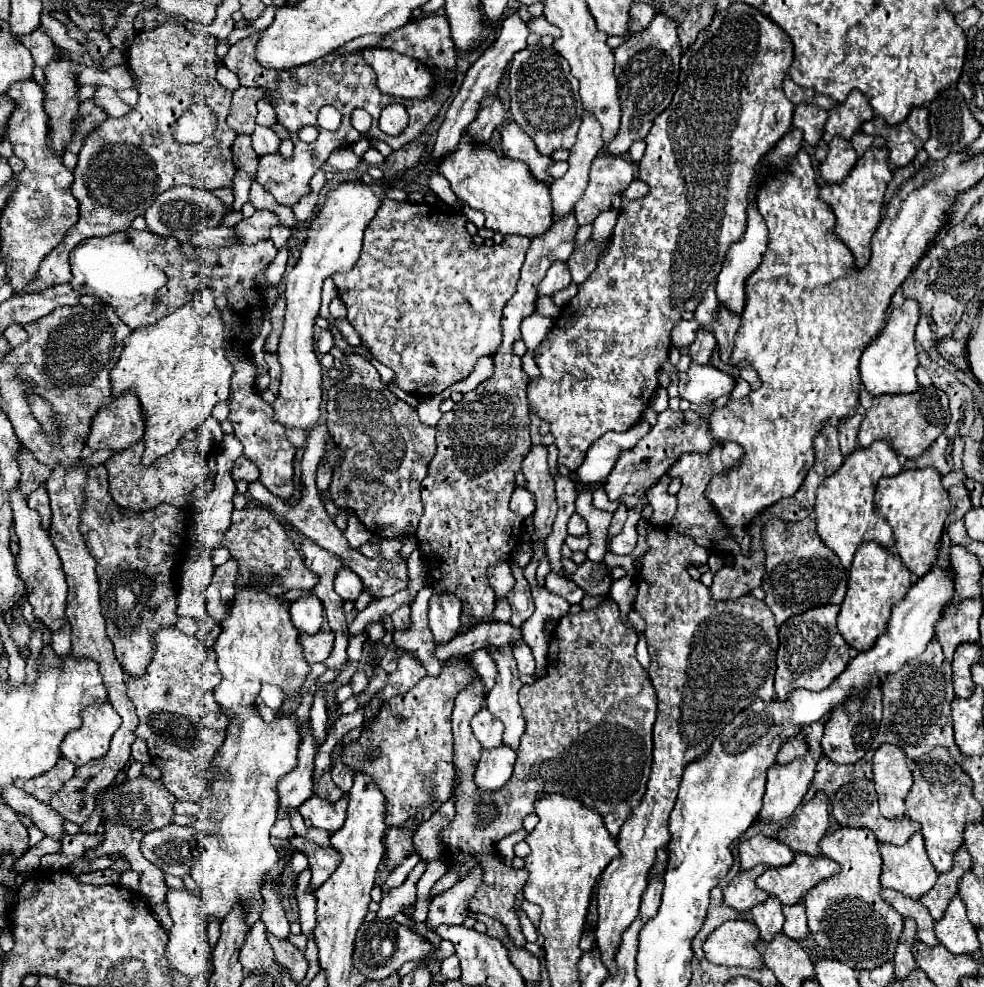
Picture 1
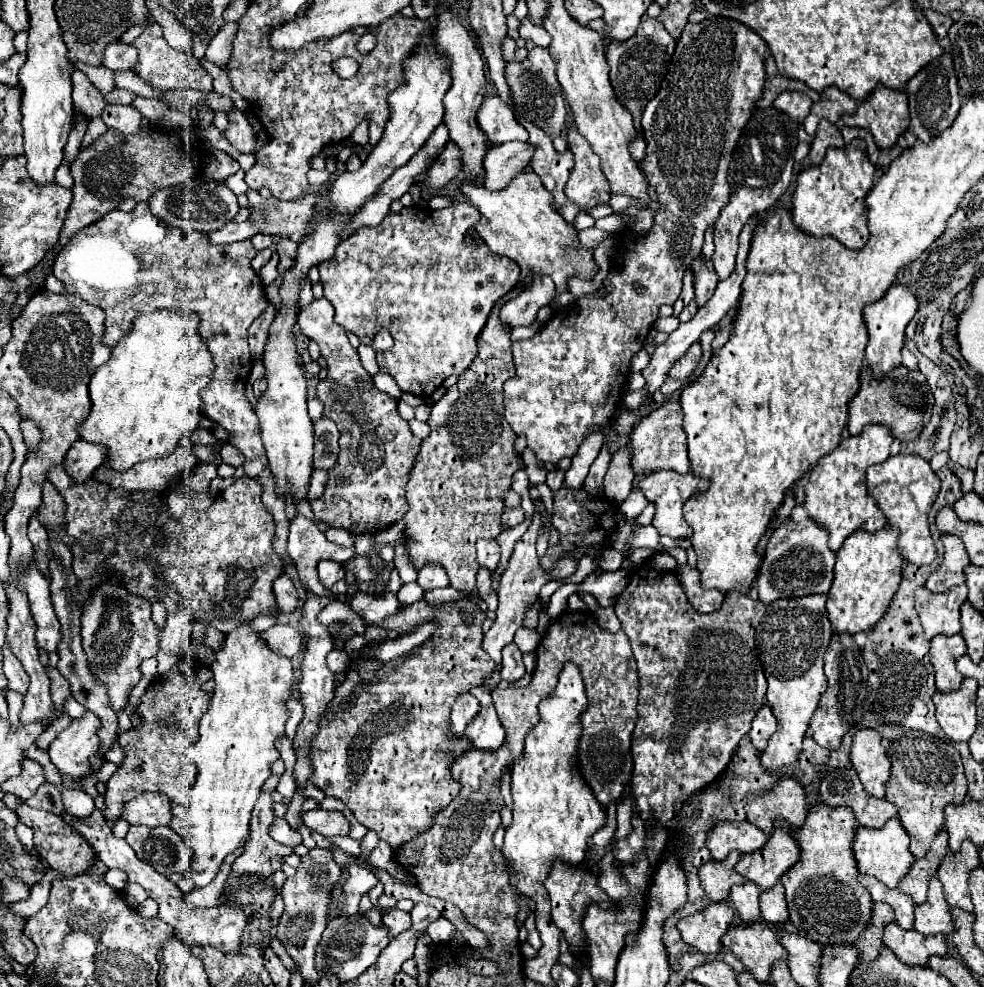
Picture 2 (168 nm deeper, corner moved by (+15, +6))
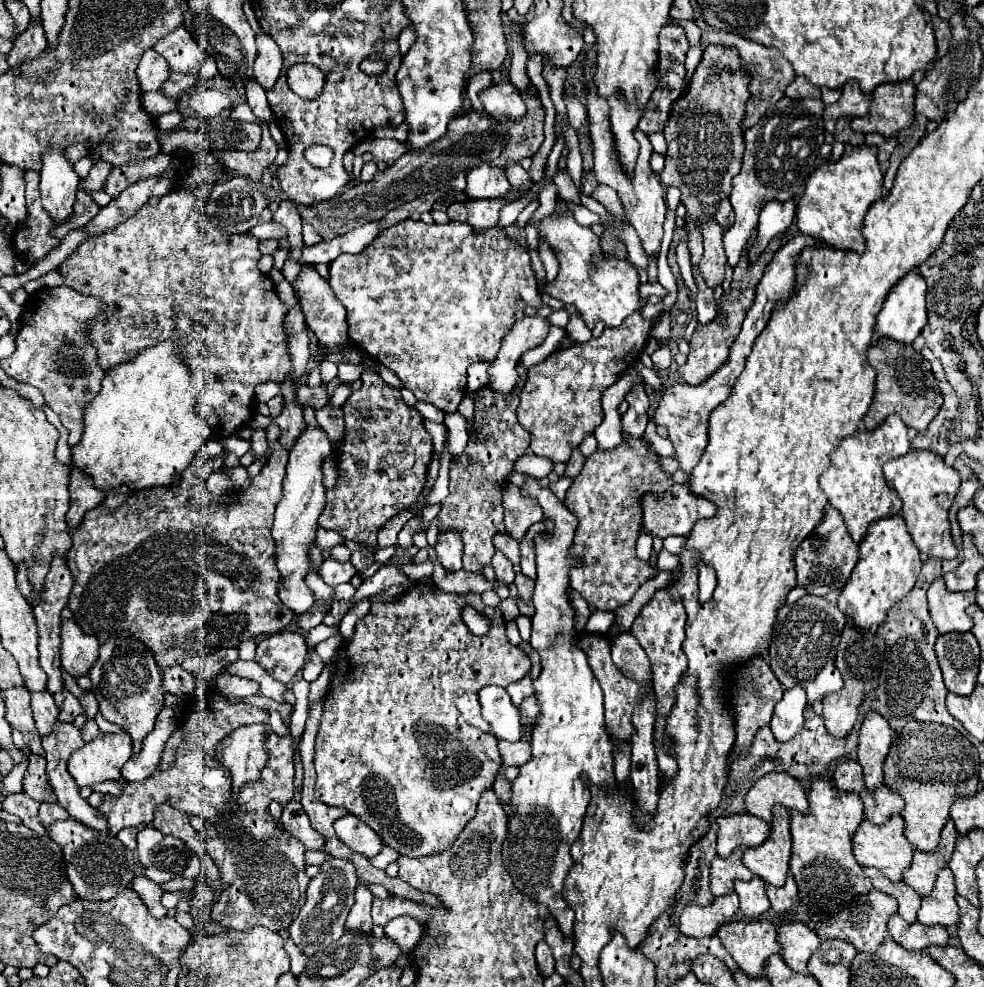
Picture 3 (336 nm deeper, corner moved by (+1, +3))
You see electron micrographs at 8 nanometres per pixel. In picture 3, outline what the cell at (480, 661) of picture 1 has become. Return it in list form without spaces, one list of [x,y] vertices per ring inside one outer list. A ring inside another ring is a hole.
[[[485,686],[479,690],[483,718],[493,726],[497,738],[517,742],[521,738],[519,710],[511,704],[507,690],[501,686]]]

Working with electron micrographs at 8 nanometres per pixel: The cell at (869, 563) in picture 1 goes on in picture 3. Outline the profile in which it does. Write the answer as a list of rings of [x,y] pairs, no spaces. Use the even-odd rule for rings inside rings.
[[[901,514],[873,522],[859,544],[859,562],[841,592],[839,608],[849,614],[859,628],[879,626],[887,618],[887,610],[911,592],[921,566],[919,550],[915,548]]]

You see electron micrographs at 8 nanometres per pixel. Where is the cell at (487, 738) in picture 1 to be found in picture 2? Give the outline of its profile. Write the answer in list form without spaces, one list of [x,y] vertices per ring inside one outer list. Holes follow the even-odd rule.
[[[471,693],[459,695],[457,701],[453,703],[453,709],[451,709],[453,731],[461,737],[465,727],[469,725],[469,721],[473,721],[473,717],[477,717],[477,713],[479,713],[479,701]]]

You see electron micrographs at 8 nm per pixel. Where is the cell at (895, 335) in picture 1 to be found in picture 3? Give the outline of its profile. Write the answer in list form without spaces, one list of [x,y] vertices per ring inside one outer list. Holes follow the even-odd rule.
[[[913,270],[911,274],[905,274],[903,278],[897,280],[897,284],[889,290],[885,304],[877,316],[877,326],[875,326],[875,334],[877,336],[889,336],[895,342],[905,342],[911,344],[915,340],[915,336],[923,330],[923,326],[927,324],[927,308],[925,308],[925,294],[927,294],[927,284],[923,282],[923,278],[919,276],[917,270]]]

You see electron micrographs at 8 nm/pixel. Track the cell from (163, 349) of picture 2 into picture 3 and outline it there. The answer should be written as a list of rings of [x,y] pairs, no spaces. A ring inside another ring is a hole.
[[[165,340],[153,348],[143,350],[131,362],[107,372],[101,382],[99,396],[85,406],[83,438],[71,448],[71,468],[79,468],[91,476],[99,490],[111,490],[123,484],[127,484],[131,490],[153,486],[167,488],[189,466],[203,442],[211,438],[211,428],[195,412],[195,402],[199,396],[197,384],[193,380],[193,372],[187,368],[187,364],[183,364],[179,350],[181,346],[175,340]]]

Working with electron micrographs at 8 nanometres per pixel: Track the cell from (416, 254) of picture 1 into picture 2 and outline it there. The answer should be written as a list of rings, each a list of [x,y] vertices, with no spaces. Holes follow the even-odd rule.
[[[463,201],[463,203],[451,203],[449,207],[445,209],[439,209],[439,211],[431,211],[431,209],[421,209],[421,207],[403,207],[399,213],[393,213],[389,211],[385,215],[385,219],[381,221],[381,225],[377,227],[369,227],[369,229],[357,229],[357,233],[353,233],[353,237],[347,237],[339,247],[337,247],[337,255],[335,259],[327,265],[327,263],[321,263],[319,265],[319,273],[321,273],[321,283],[323,283],[323,289],[325,289],[325,297],[331,301],[331,305],[335,307],[335,323],[341,325],[345,331],[351,331],[359,337],[361,343],[365,345],[371,345],[375,333],[379,329],[389,329],[389,333],[393,335],[395,343],[391,349],[387,351],[379,351],[377,353],[377,363],[379,363],[379,369],[383,373],[389,373],[391,377],[395,377],[397,385],[405,391],[405,393],[413,393],[413,395],[419,395],[419,397],[429,397],[435,387],[439,387],[449,375],[461,375],[475,359],[477,355],[477,335],[483,331],[485,323],[487,323],[487,317],[491,313],[491,307],[495,305],[495,301],[499,301],[507,291],[513,289],[513,285],[517,283],[519,279],[519,273],[521,269],[517,269],[517,265],[513,265],[513,261],[509,261],[509,257],[497,257],[495,253],[489,253],[489,247],[485,243],[481,245],[467,245],[465,243],[465,233],[477,223],[477,209]]]

